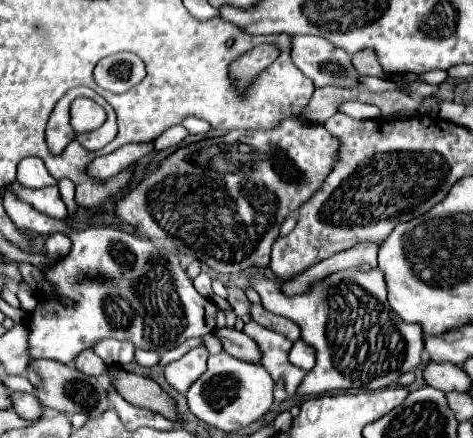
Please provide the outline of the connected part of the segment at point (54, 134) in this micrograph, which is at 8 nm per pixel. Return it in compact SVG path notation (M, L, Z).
M76 87L76 89L70 89L54 107L50 119L48 119L48 125L46 125L46 143L48 143L48 149L52 151L52 155L62 155L66 145L76 139L76 133L72 131L70 127L70 103L76 99L76 97L88 97L92 101L96 101L104 111L106 111L106 123L104 125L116 125L116 115L114 115L114 109L94 91L90 91L88 87Z

